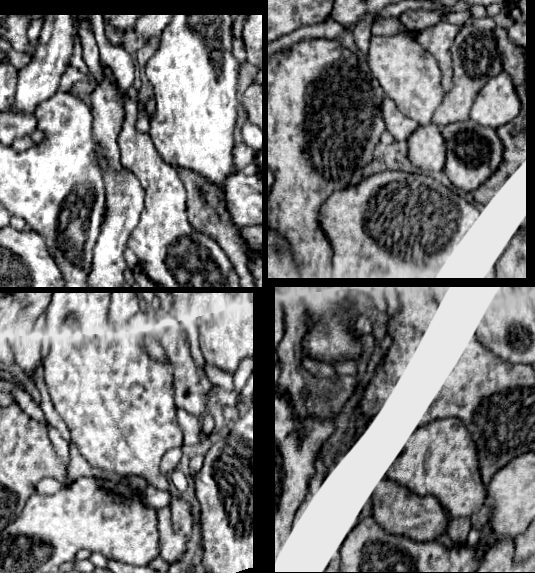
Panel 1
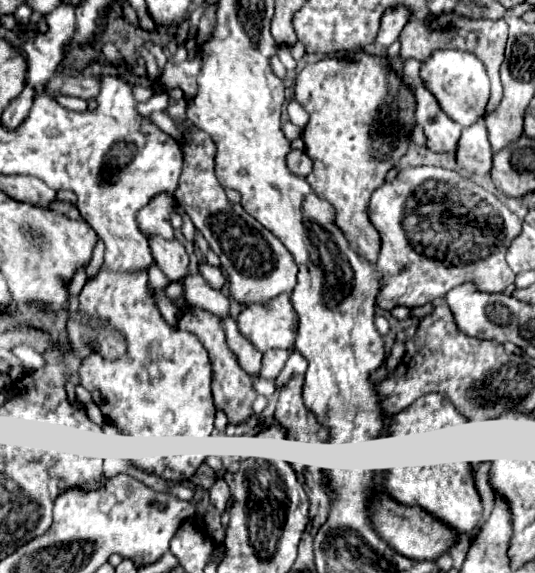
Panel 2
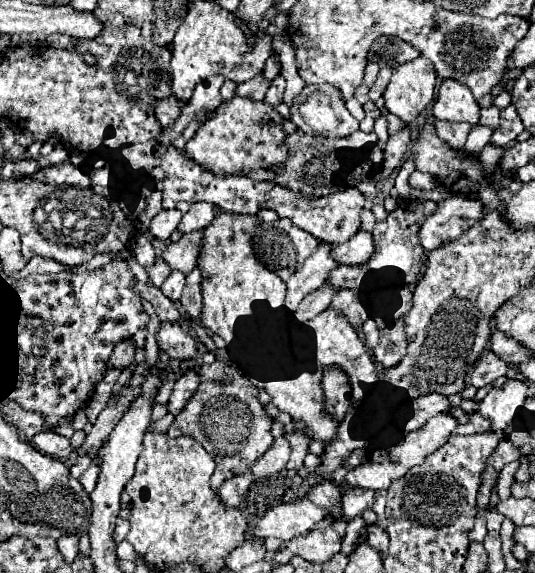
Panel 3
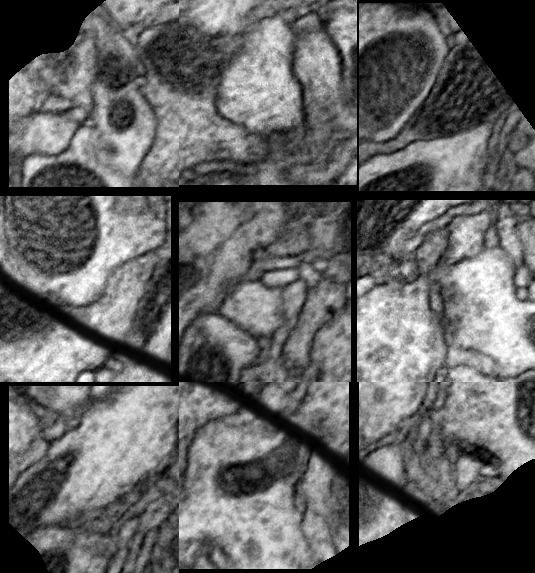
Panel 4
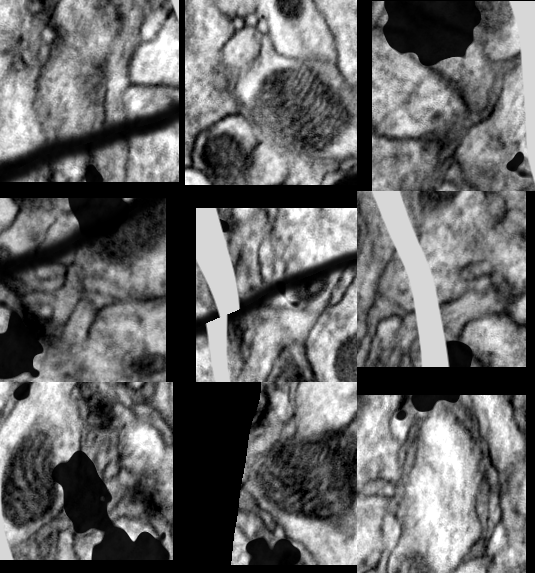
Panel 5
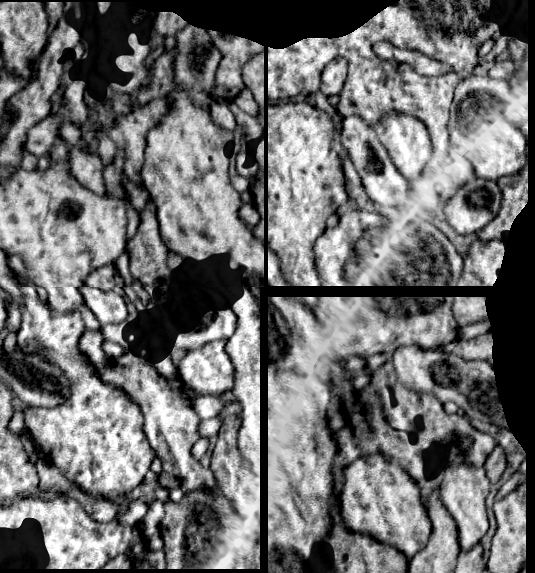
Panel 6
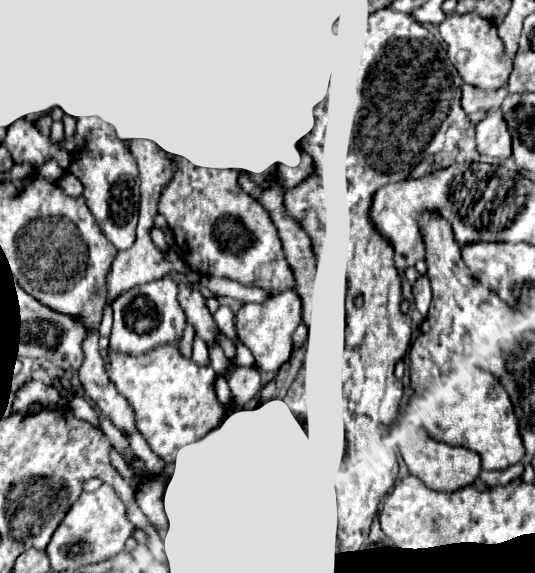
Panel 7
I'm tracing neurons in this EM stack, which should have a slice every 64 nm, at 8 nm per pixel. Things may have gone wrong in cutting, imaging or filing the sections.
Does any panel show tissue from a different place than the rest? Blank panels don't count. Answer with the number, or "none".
3

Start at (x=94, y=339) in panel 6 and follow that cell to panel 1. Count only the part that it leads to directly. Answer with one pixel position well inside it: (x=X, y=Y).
(x=154, y=348)

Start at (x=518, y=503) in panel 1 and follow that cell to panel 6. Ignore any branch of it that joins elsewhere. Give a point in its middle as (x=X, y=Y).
(x=464, y=491)

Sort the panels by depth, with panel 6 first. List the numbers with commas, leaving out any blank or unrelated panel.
6, 2, 4, 1, 5, 7

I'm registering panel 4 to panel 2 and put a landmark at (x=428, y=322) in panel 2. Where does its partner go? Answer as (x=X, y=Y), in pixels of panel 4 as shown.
(x=169, y=165)

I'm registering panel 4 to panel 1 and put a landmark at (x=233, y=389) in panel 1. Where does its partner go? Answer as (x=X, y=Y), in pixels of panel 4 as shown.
(x=300, y=275)

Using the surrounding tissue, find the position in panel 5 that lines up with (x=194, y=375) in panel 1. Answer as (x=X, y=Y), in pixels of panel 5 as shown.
(x=241, y=235)

